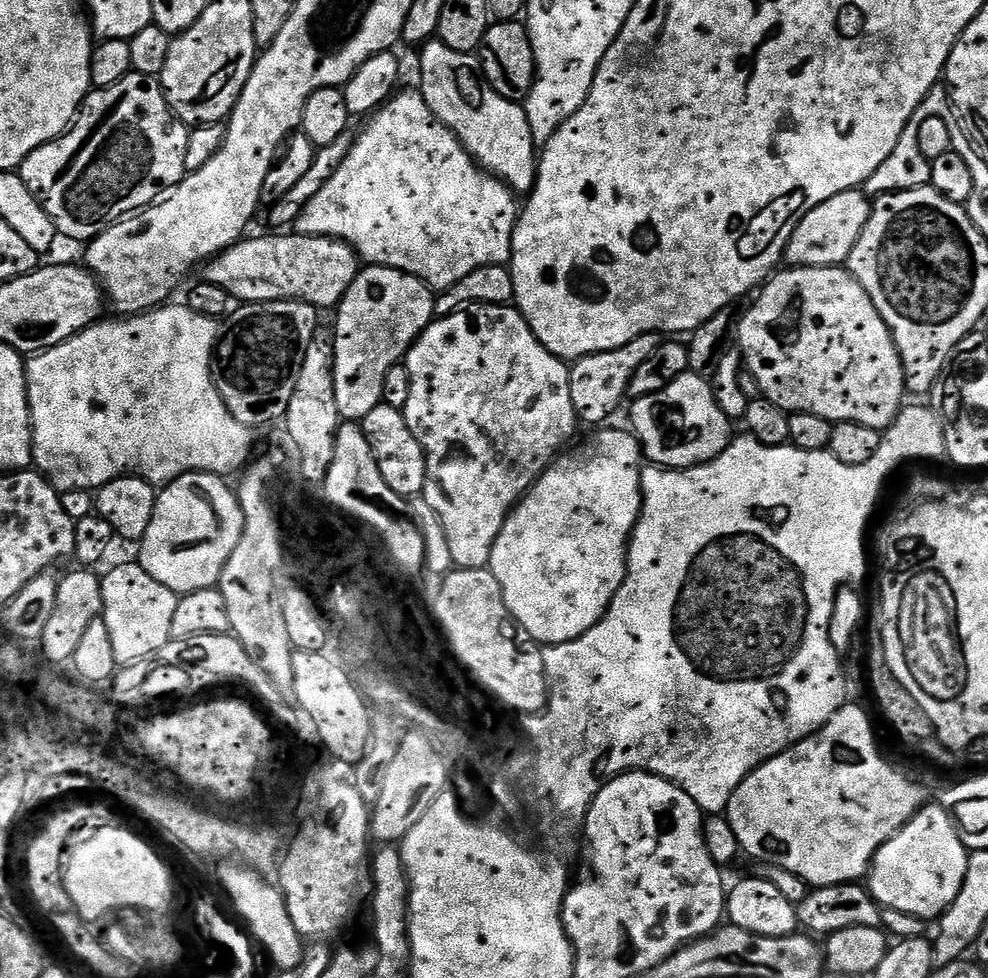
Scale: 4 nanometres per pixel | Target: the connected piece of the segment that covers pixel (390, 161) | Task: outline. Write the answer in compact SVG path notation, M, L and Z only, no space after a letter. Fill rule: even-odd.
M419 90L397 91L392 99L386 101L381 108L372 113L365 124L368 125L361 130L360 136L358 132L358 135L353 139L350 154L346 154L342 166L338 166L335 174L325 182L324 189L310 201L310 212L316 215L316 221L310 228L311 235L330 236L338 240L345 240L346 243L355 248L357 256L365 265L380 264L383 268L402 270L406 274L417 276L422 283L433 290L443 290L454 286L458 282L462 282L462 278L466 278L466 274L474 274L474 270L478 270L482 266L507 265L511 261L512 231L515 230L518 219L517 197L508 185L481 169L469 152L462 147L460 139L435 116L430 110L430 106L426 106L424 95Z

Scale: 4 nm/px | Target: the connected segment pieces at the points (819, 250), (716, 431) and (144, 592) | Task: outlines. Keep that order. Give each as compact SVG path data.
M851 188L834 198L826 198L822 206L814 206L794 230L790 242L784 247L785 265L794 268L835 268L847 265L850 250L862 234L872 213L873 201L863 191Z
M687 371L674 378L666 390L631 401L631 431L640 442L645 461L662 468L693 468L708 464L728 449L734 439L733 421L718 406L712 385L705 377Z
M138 562L120 564L108 573L103 573L100 585L102 586L102 619L106 622L106 630L110 630L110 642L114 645L114 658L117 665L127 666L147 661L147 656L155 657L172 639L174 626L174 606L178 599L177 593L172 592L158 578L150 578L146 570Z

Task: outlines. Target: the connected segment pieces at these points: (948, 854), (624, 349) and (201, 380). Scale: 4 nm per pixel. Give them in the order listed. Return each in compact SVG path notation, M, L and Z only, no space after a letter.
M939 803L931 804L921 808L876 851L866 877L866 888L881 909L893 908L902 910L902 914L939 918L962 890L969 849L965 848L948 809Z
M651 332L634 338L634 342L626 342L626 346L618 346L618 350L606 350L598 354L584 356L575 361L570 368L570 402L574 402L576 419L581 425L603 425L616 412L620 403L625 403L630 378L634 378L634 370L658 350L662 343L661 333Z
M169 302L159 308L151 308L149 312L139 312L136 316L101 319L78 335L71 336L66 342L54 346L45 352L37 352L27 361L28 373L28 409L32 415L32 459L35 467L61 493L79 488L98 490L119 476L140 476L149 480L153 486L172 483L188 472L213 472L221 478L228 478L231 472L239 473L253 459L252 447L256 444L257 433L249 424L238 422L230 410L226 410L226 402L218 394L216 384L212 380L212 361L221 335L222 328L217 321L206 318L188 307L187 303Z

